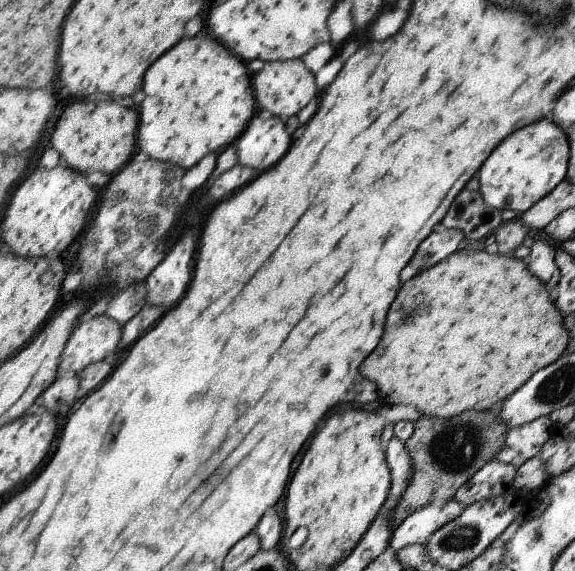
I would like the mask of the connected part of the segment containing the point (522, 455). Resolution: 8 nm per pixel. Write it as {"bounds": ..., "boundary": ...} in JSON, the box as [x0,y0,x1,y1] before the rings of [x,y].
{"bounds":[496,417,554,468],"boundary":[[[537,417],[533,421],[514,427],[508,432],[506,444],[496,460],[513,464],[516,468],[537,459],[543,444],[554,431],[554,423],[548,417]]]}

